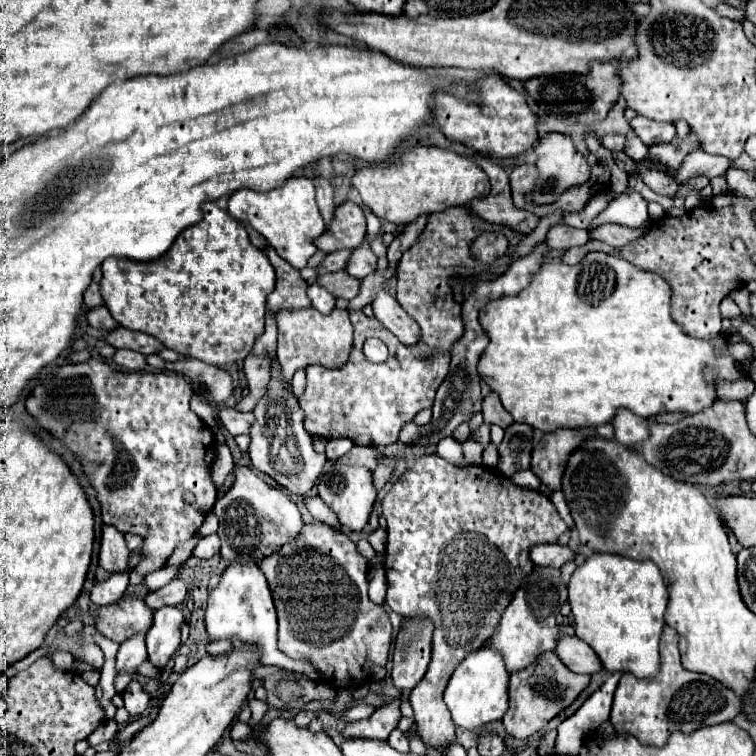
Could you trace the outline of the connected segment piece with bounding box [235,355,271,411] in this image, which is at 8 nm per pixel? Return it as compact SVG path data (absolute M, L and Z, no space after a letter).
M249 355L245 359L245 377L249 383L249 397L243 397L235 409L237 411L253 411L257 401L267 395L269 391L269 359L267 357L257 357Z

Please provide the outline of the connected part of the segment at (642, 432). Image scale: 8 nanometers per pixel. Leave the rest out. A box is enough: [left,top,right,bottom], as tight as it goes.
[613,411,649,445]

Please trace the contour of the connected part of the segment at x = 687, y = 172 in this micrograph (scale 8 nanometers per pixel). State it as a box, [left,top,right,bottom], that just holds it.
[673,149,731,185]

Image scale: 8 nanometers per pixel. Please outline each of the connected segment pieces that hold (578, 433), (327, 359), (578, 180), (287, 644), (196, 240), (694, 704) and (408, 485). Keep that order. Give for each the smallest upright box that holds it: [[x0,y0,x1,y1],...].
[[531,429,587,493],[275,307,353,383],[533,133,591,203],[261,525,391,689],[101,201,275,367],[611,627,743,745],[381,455,569,747]]

